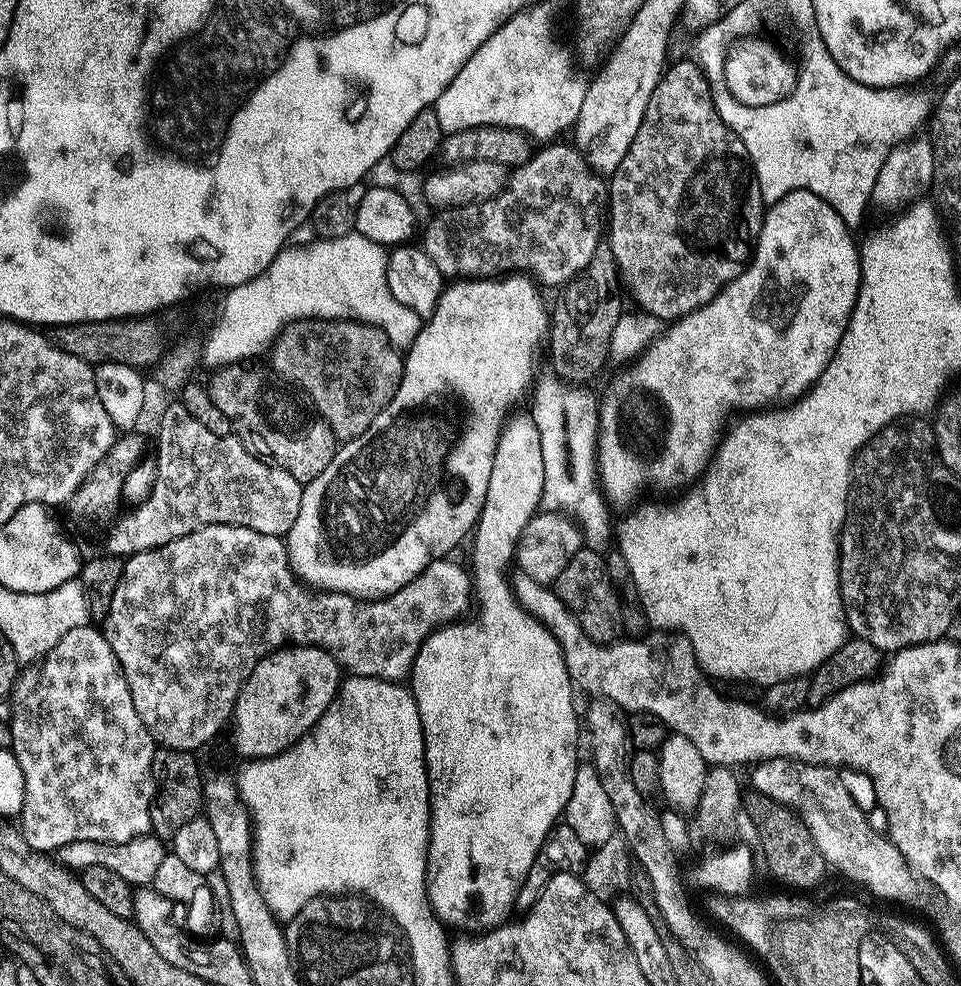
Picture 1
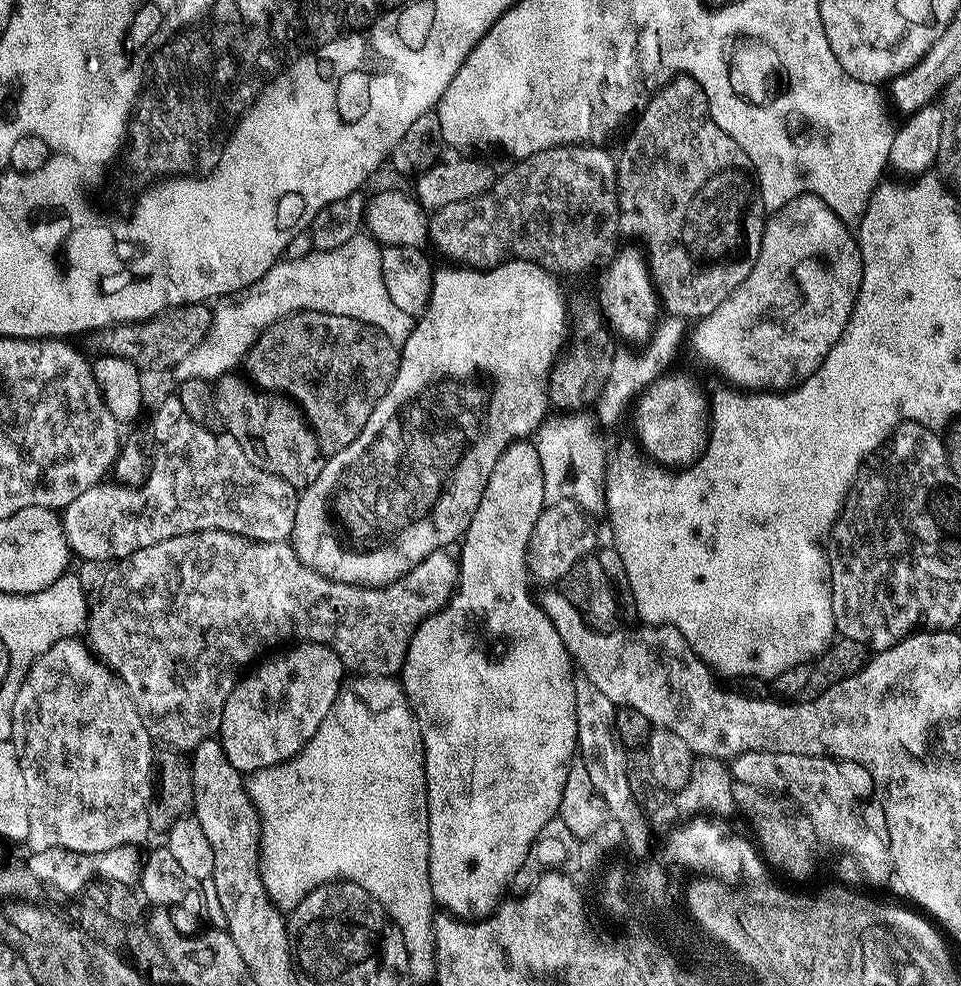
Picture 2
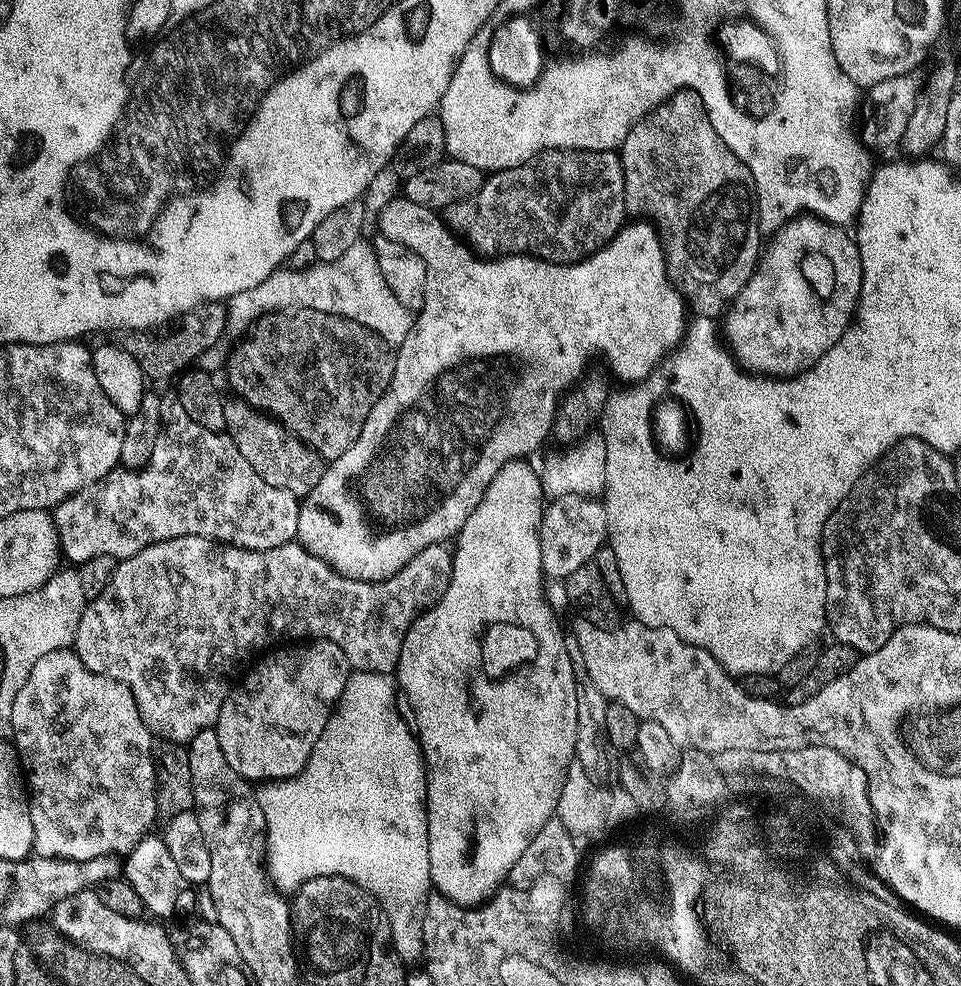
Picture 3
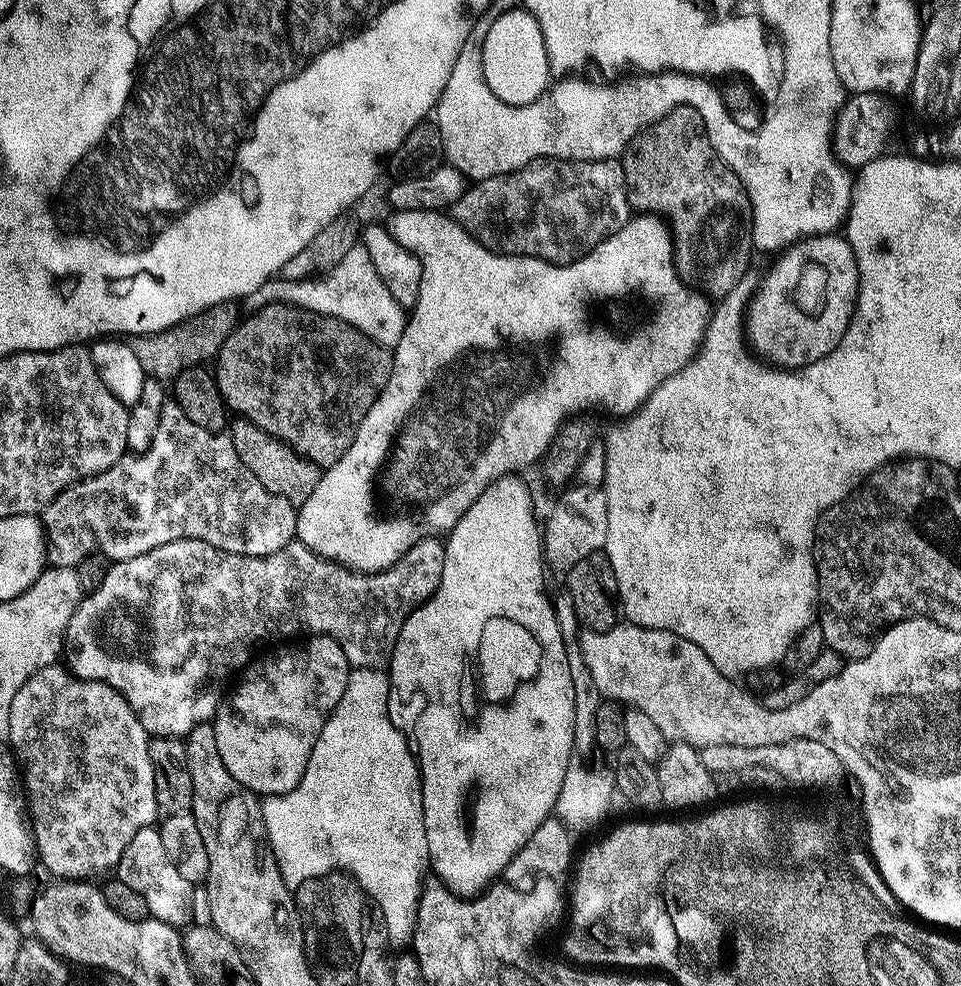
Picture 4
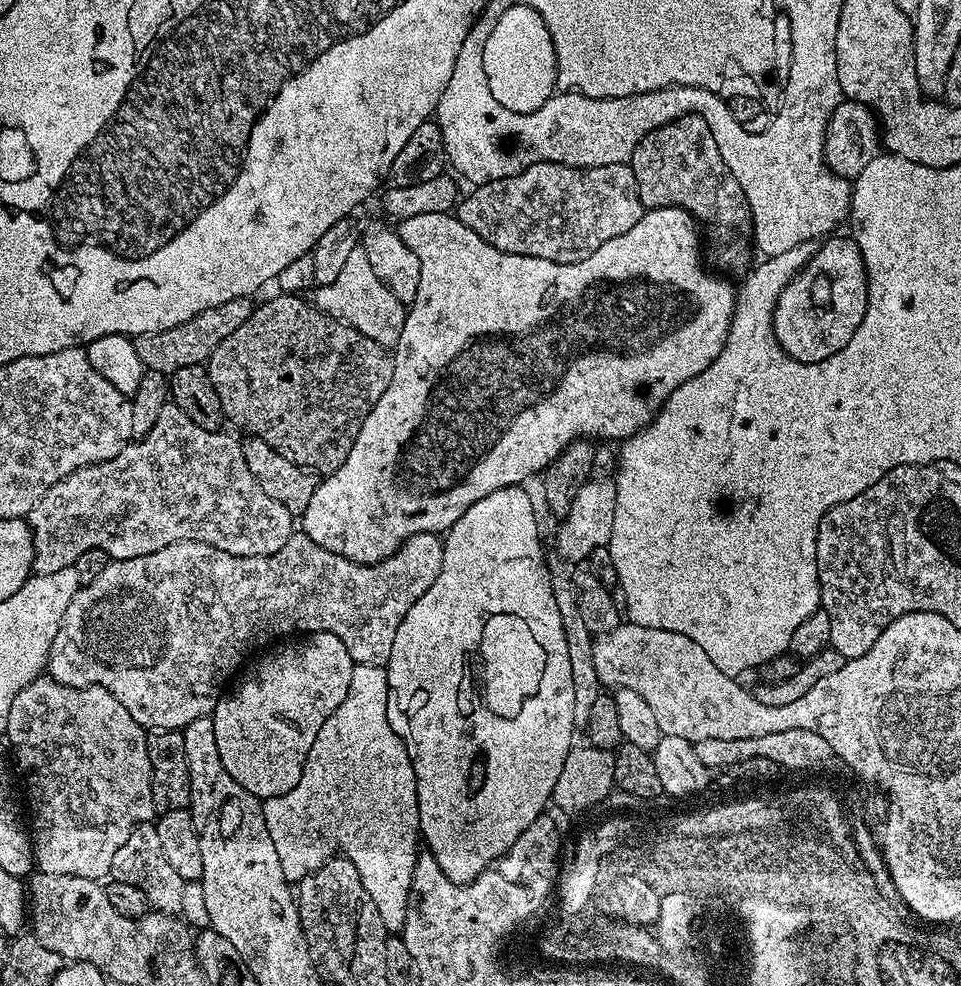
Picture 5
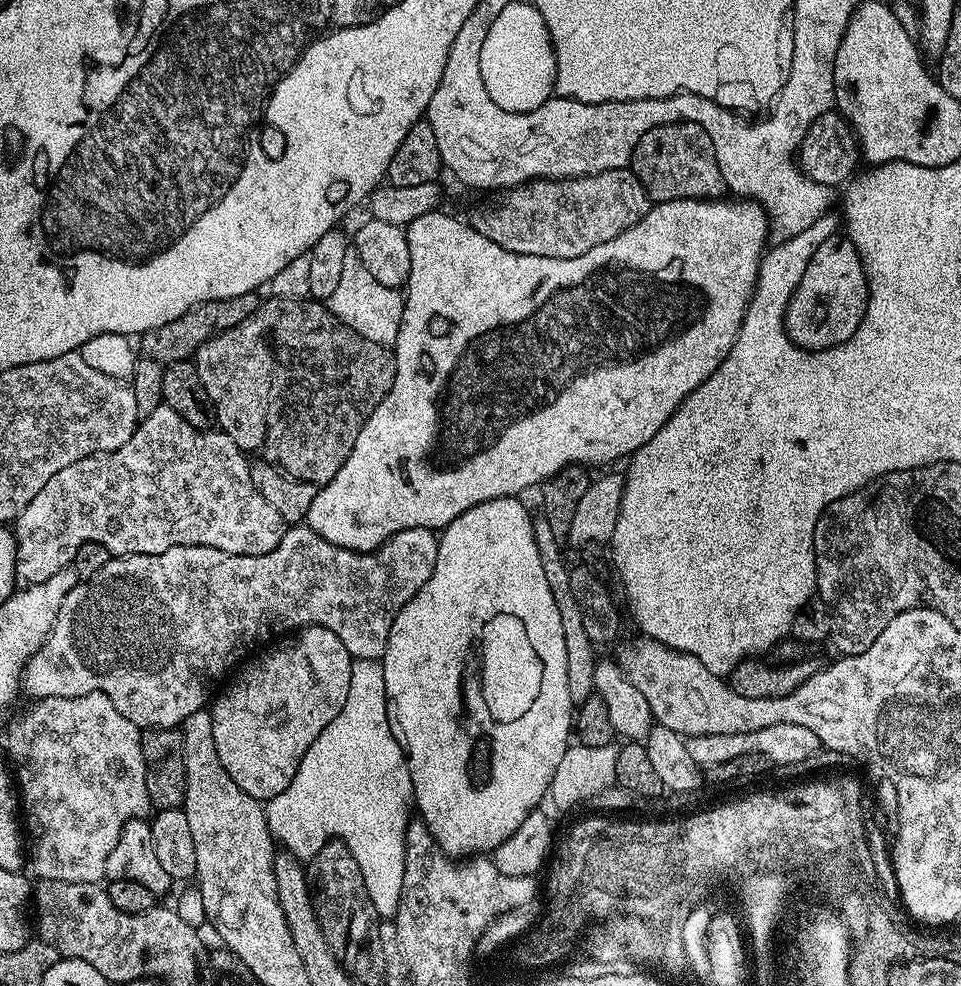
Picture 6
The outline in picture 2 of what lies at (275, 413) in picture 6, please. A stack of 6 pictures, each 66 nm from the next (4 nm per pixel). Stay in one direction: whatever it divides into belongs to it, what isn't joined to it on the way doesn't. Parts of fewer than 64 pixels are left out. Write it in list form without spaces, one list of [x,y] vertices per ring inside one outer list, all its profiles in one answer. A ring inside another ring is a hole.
[[[293,312],[281,315],[265,330],[252,345],[246,368],[247,364],[257,389],[291,394],[297,401],[308,399],[307,419],[336,446],[343,446],[362,434],[374,406],[390,390],[398,374],[400,348],[374,326],[354,318]]]

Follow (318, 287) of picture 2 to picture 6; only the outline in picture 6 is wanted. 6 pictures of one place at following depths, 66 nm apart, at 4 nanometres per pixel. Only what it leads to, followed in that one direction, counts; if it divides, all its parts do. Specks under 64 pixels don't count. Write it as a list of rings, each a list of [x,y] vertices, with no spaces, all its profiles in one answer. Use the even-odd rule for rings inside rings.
[[[349,254],[346,258],[346,266],[342,266],[342,279],[327,300],[326,307],[343,324],[350,326],[350,330],[362,334],[362,338],[370,338],[370,342],[378,342],[383,348],[395,345],[404,309],[401,289],[382,286],[382,282],[377,282],[370,275],[370,270],[362,266],[356,255]]]

